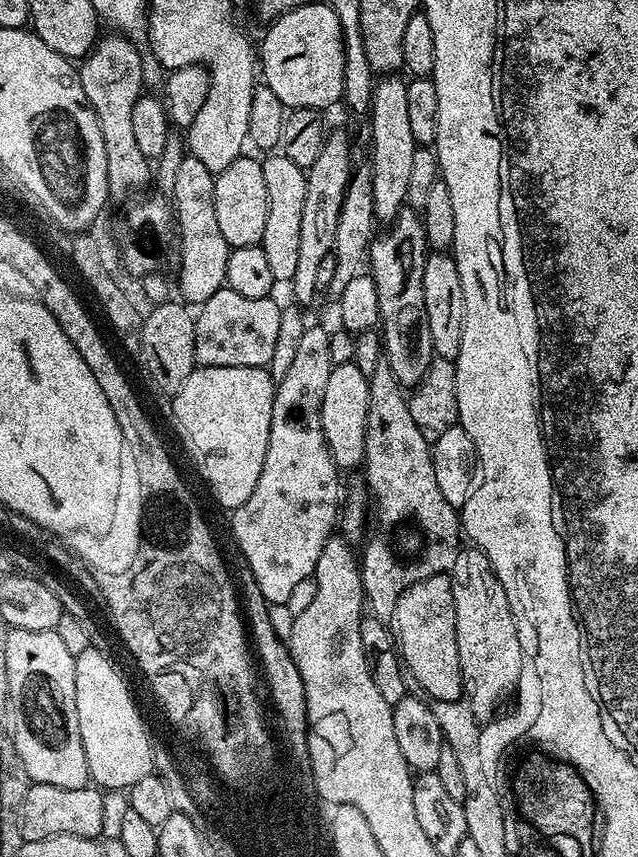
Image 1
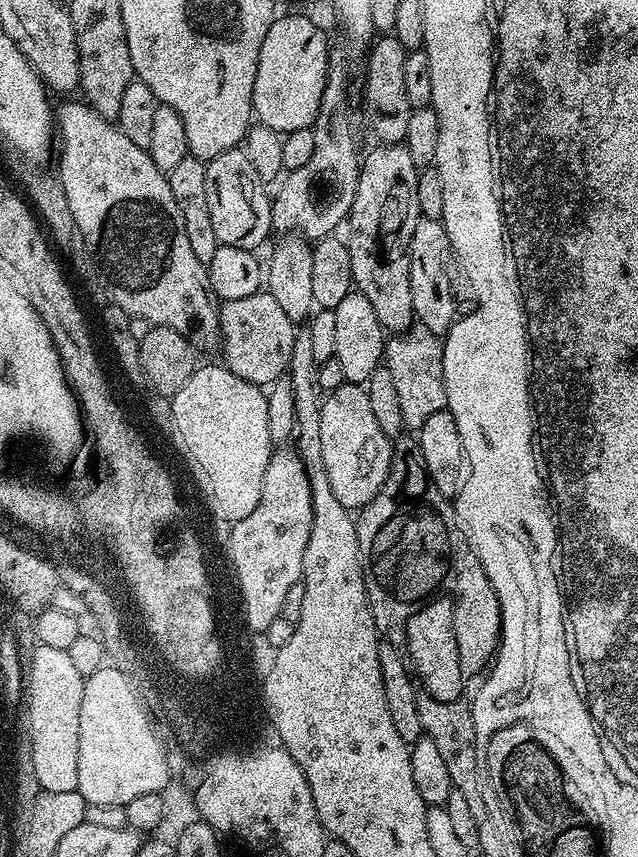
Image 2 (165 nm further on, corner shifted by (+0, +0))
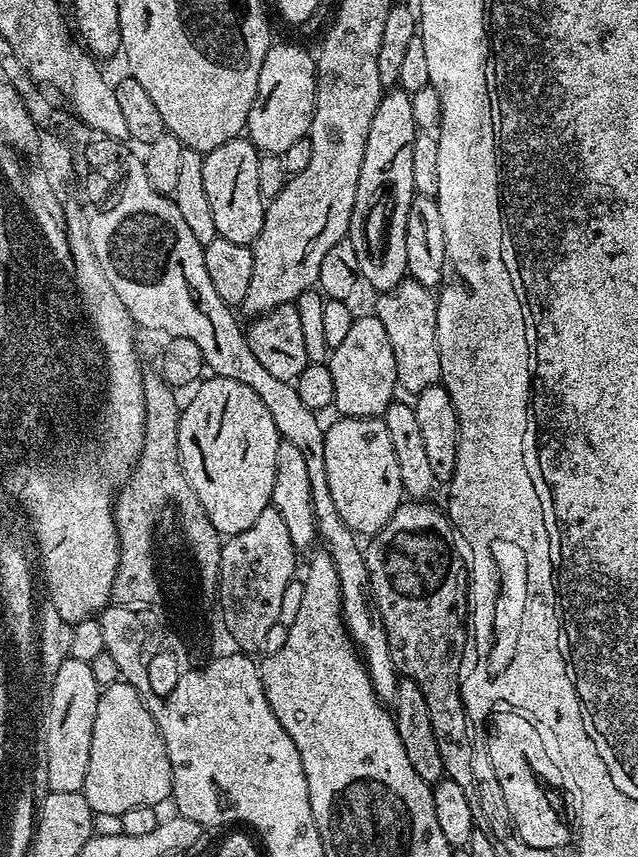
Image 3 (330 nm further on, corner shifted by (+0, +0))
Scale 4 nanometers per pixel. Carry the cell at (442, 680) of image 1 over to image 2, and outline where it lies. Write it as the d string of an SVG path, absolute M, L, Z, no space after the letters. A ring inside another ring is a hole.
M449 597L431 599L418 608L407 622L406 652L423 691L440 703L459 701L464 690L464 675L458 659L457 639L453 628L453 606Z

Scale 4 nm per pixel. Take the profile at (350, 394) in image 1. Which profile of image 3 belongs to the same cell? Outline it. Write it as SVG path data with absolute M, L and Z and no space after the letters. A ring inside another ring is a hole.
M340 416L324 430L324 445L326 446L326 482L330 482L330 495L334 497L334 507L338 514L342 514L342 522L350 526L350 530L364 538L375 536L386 522L398 510L398 506L405 499L405 492L401 475L398 470L398 459L395 458L393 443L390 442L389 431L383 419L354 418Z

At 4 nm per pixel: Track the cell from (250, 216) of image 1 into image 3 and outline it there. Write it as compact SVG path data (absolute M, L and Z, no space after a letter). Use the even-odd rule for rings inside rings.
M247 138L222 142L204 157L202 179L206 186L206 198L210 198L210 210L214 213L214 226L221 240L253 245L262 230L266 201L258 190L258 162L261 153Z

